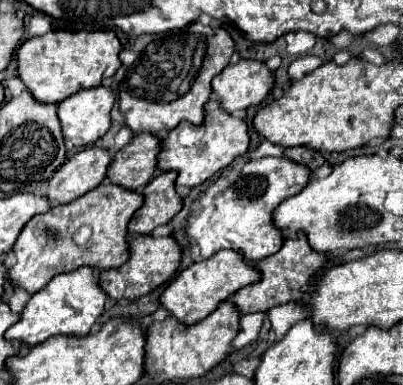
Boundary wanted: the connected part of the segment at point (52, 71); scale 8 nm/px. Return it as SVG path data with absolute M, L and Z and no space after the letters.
M51 30L43 36L35 36L29 38L27 42L23 42L23 46L17 52L17 68L19 68L19 76L25 82L25 86L31 90L31 94L39 100L39 102L47 102L47 104L59 104L65 98L69 98L71 94L83 90L83 88L95 88L101 86L101 82L105 78L111 78L119 68L121 68L121 42L117 38L117 34L113 30L97 30L97 32L69 32L69 30Z

